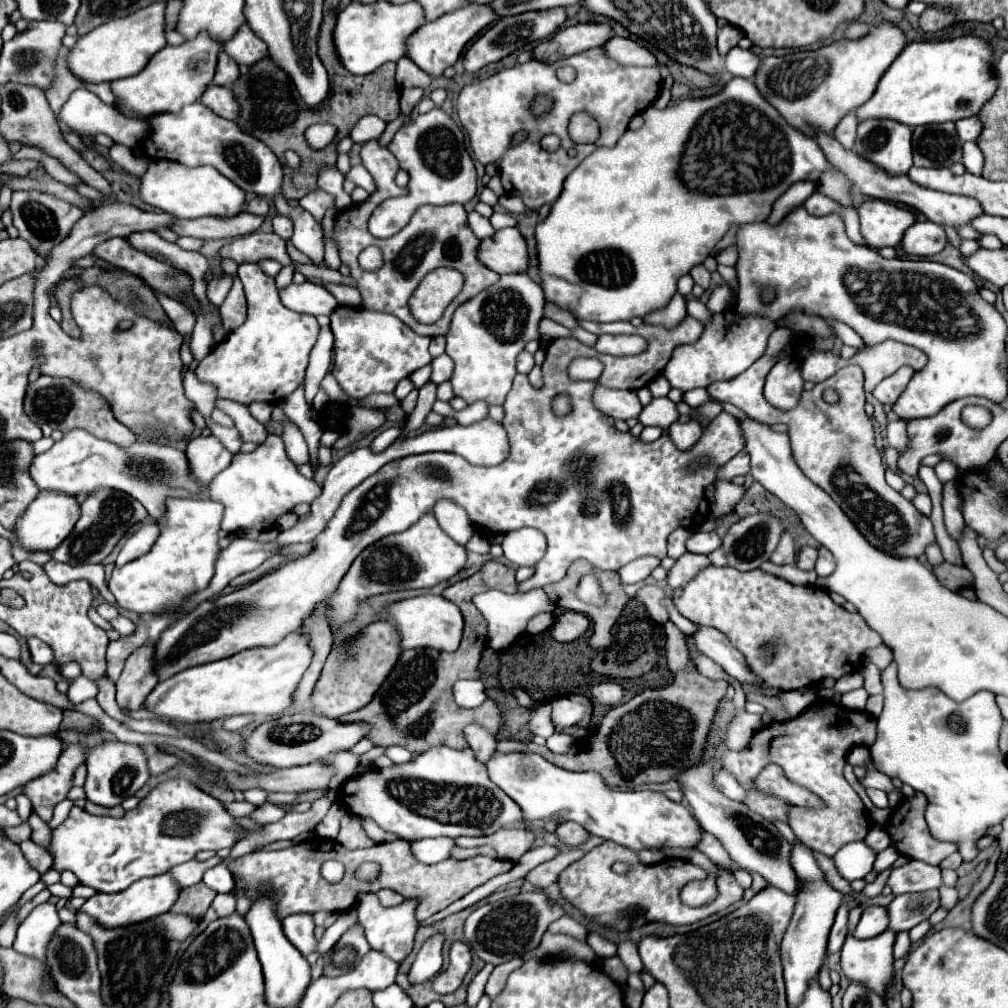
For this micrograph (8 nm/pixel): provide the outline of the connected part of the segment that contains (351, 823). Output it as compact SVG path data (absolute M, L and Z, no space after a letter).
M346 813L341 818L340 831L336 841L348 849L366 849L366 847L376 845L372 839L368 839L361 820L351 813Z

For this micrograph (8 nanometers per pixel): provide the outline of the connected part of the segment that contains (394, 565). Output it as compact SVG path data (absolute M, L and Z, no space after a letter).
M430 511L422 515L420 521L416 521L406 531L394 533L390 537L376 541L374 545L368 545L356 557L356 563L352 563L348 575L344 575L344 579L340 581L340 587L332 597L332 611L326 613L326 617L332 623L332 627L340 627L350 617L356 615L358 603L370 595L390 593L400 589L434 587L442 581L448 581L460 569L464 569L466 557L468 557L466 547L456 543L452 537L448 537L438 525L436 515Z

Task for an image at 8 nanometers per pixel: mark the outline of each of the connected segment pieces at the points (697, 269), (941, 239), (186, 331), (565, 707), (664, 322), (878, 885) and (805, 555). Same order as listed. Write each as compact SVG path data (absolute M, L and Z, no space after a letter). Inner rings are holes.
M694 265L690 269L690 277L694 279L694 283L698 283L700 287L708 289L710 287L710 271L704 265Z
M916 221L912 227L906 229L902 237L902 249L908 255L922 255L930 257L944 249L946 233L940 225L932 221Z
M152 287L150 288L154 292L165 313L168 313L168 317L172 319L174 329L182 335L184 341L188 341L188 339L192 337L192 331L194 331L194 315L192 315L183 304L174 299L168 299L164 294L157 292Z
M568 697L554 699L550 705L552 705L552 723L556 727L572 727L586 713L586 707L584 705L574 703Z
M676 293L664 309L648 313L648 315L644 317L644 323L662 325L662 327L666 327L666 329L674 329L674 327L678 327L678 325L682 323L682 319L684 319L686 315L688 315L688 313L686 313L686 299L684 299L680 293Z
M892 869L882 871L874 883L870 883L870 885L866 885L866 887L864 887L864 891L862 891L862 893L864 893L866 897L876 897L876 895L880 895L880 891L882 891L882 887L884 887L884 883L886 883L886 879L888 879L890 871L892 871Z
M802 547L800 549L800 553L798 553L798 567L800 569L812 569L814 567L814 563L816 563L816 557L818 557L818 549L814 549L814 547Z

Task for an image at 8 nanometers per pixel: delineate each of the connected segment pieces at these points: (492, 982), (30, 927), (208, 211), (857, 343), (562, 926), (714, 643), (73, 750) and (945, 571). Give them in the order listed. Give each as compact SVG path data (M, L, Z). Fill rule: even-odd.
M512 959L512 961L508 961L508 963L498 965L498 967L492 971L492 975L490 975L488 983L486 983L486 995L488 995L490 999L494 999L494 997L504 989L508 975L510 975L512 971L516 971L520 965L522 965L522 959Z
M50 903L38 905L32 909L32 913L18 927L16 941L12 945L14 951L28 955L28 957L32 957L44 965L44 975L42 975L44 993L58 991L56 981L50 973L50 965L46 961L46 953L48 953L48 943L52 941L56 929L60 925L62 925L62 921L58 919L58 911L54 905L50 905Z
M156 159L148 163L146 173L140 177L140 199L178 219L196 219L200 215L234 215L242 211L244 191L214 167L204 165L192 169L170 159Z
M828 321L828 323L832 323L832 327L834 327L834 331L836 331L836 335L844 341L844 343L848 343L850 347L856 347L858 351L864 347L864 341L848 327L848 325L844 325L844 323L840 323L840 321Z
M562 917L558 921L554 921L550 927L548 927L550 933L564 933L564 935L570 935L578 941L586 941L586 929L584 925L580 925L578 921L570 919L570 917Z
M696 625L696 627L698 627L698 631L692 637L694 637L696 649L700 653L708 655L712 661L722 665L722 669L738 681L742 681L742 683L756 681L756 677L746 669L742 653L730 645L730 641L726 639L724 633L720 633L714 627L702 627L702 625Z
M68 745L62 755L58 757L58 763L52 771L46 775L40 775L38 779L28 781L22 787L22 793L32 801L34 811L44 819L52 819L54 807L66 799L72 783L72 773L76 767L86 759L86 749L82 745Z
M942 563L934 569L934 573L940 579L940 583L952 591L972 585L972 573L966 567L952 567L950 563Z

